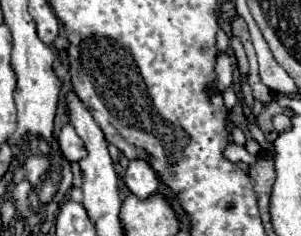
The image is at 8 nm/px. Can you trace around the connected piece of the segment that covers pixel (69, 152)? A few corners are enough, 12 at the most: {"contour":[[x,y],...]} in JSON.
{"contour":[[67,123],[59,145],[69,161],[79,161],[87,149],[75,127]]}

